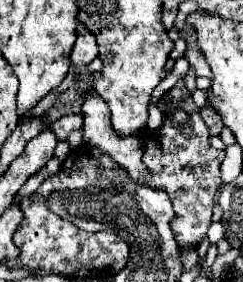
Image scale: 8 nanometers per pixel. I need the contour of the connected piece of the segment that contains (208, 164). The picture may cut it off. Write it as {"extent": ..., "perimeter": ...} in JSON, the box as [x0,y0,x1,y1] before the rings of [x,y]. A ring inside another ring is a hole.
{"extent":[136,79,226,253],"perimeter":[[[180,79],[166,93],[166,99],[168,101],[162,99],[156,103],[156,107],[164,115],[162,125],[156,131],[142,129],[140,133],[136,133],[136,137],[144,139],[146,143],[146,167],[152,175],[146,185],[168,193],[172,201],[172,209],[174,209],[174,219],[170,221],[170,227],[180,247],[180,253],[186,253],[188,249],[196,249],[200,245],[200,241],[206,237],[206,231],[212,223],[214,197],[218,187],[222,185],[220,163],[226,153],[210,147],[208,127],[204,125],[200,117],[200,109],[194,105],[190,91],[184,85],[184,79]],[[174,111],[184,111],[188,115],[188,121],[184,125],[176,125],[170,119]]]}

